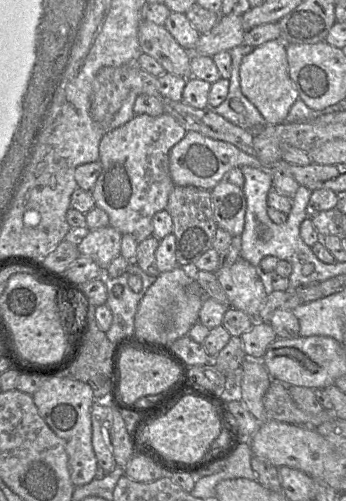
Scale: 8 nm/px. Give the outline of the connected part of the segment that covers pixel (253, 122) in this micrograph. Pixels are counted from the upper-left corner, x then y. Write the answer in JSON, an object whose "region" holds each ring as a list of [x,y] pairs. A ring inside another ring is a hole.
{"region":[[[240,45],[237,46],[233,49],[231,49],[230,55],[232,58],[232,67],[231,67],[231,77],[229,78],[229,92],[226,97],[226,99],[216,108],[212,108],[213,111],[220,116],[224,117],[226,120],[229,122],[233,123],[234,125],[241,127],[243,129],[249,130],[249,131],[261,131],[266,125],[273,125],[273,124],[268,124],[261,113],[258,111],[258,109],[252,104],[242,93],[241,88],[240,88],[240,65],[243,60],[243,58],[250,54],[256,47],[253,46],[248,46],[248,45]]]}

